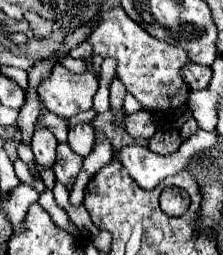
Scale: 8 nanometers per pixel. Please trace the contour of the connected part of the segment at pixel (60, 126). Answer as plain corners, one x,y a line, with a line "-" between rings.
45,109
41,111
39,119
37,119
37,125
43,125
45,129
49,129
57,141
65,141
65,133
67,133
67,121
63,121
61,117
53,115
53,113
47,113

